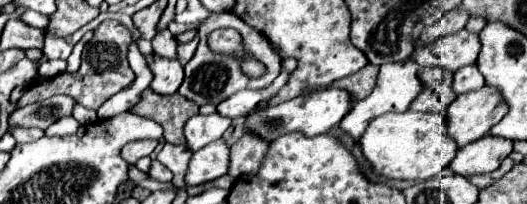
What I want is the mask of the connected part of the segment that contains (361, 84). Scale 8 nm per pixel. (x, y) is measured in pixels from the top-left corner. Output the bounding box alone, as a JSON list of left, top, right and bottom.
[329,65,379,103]

